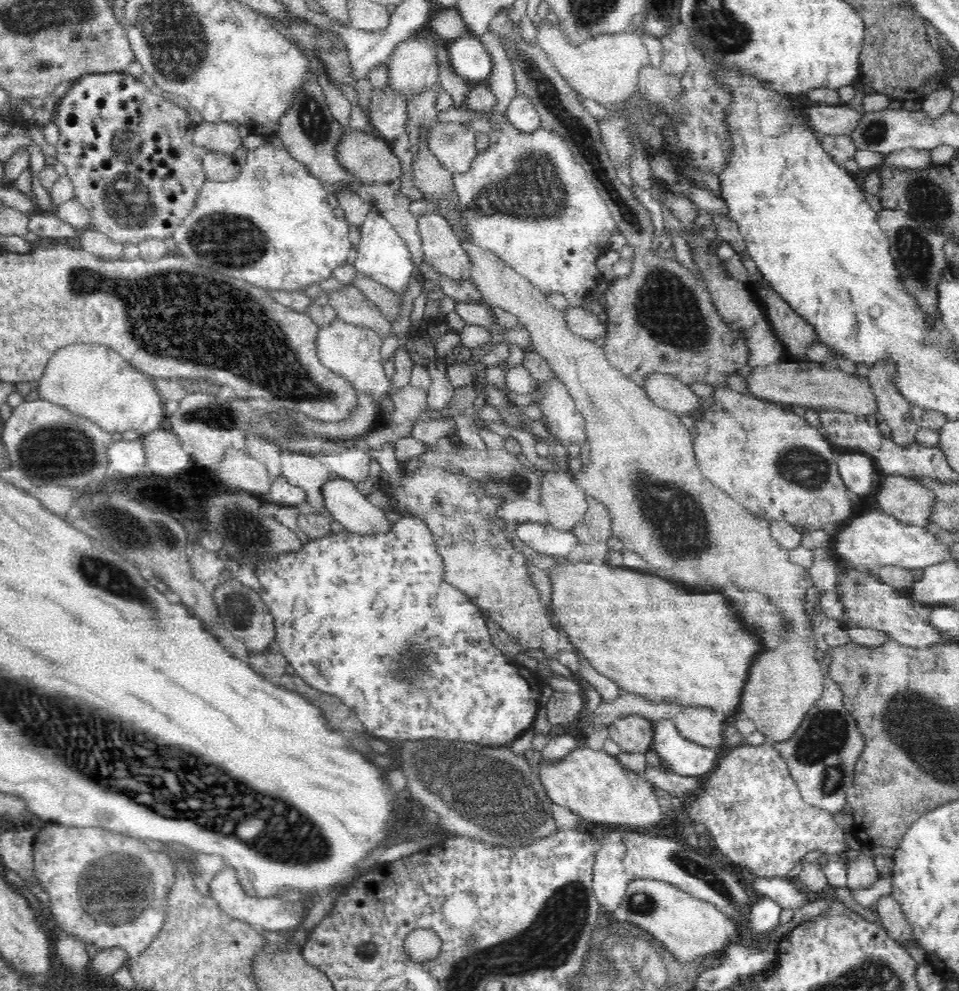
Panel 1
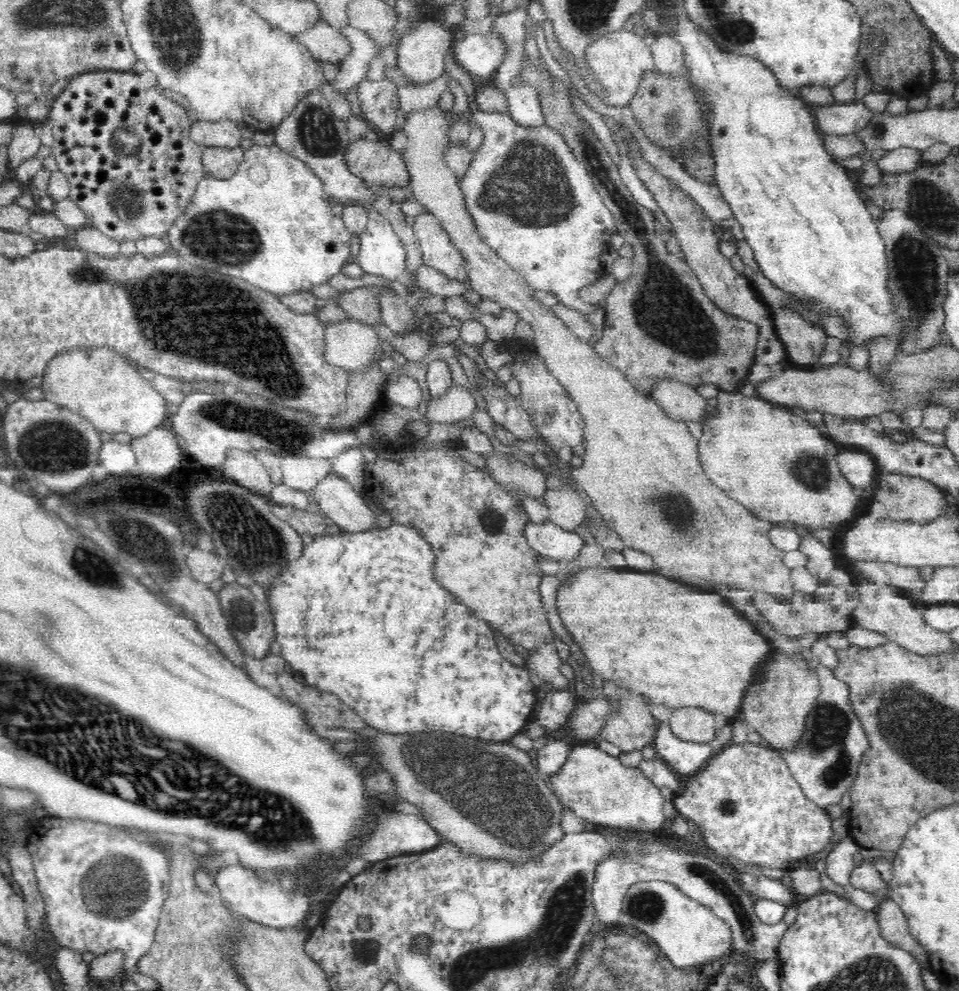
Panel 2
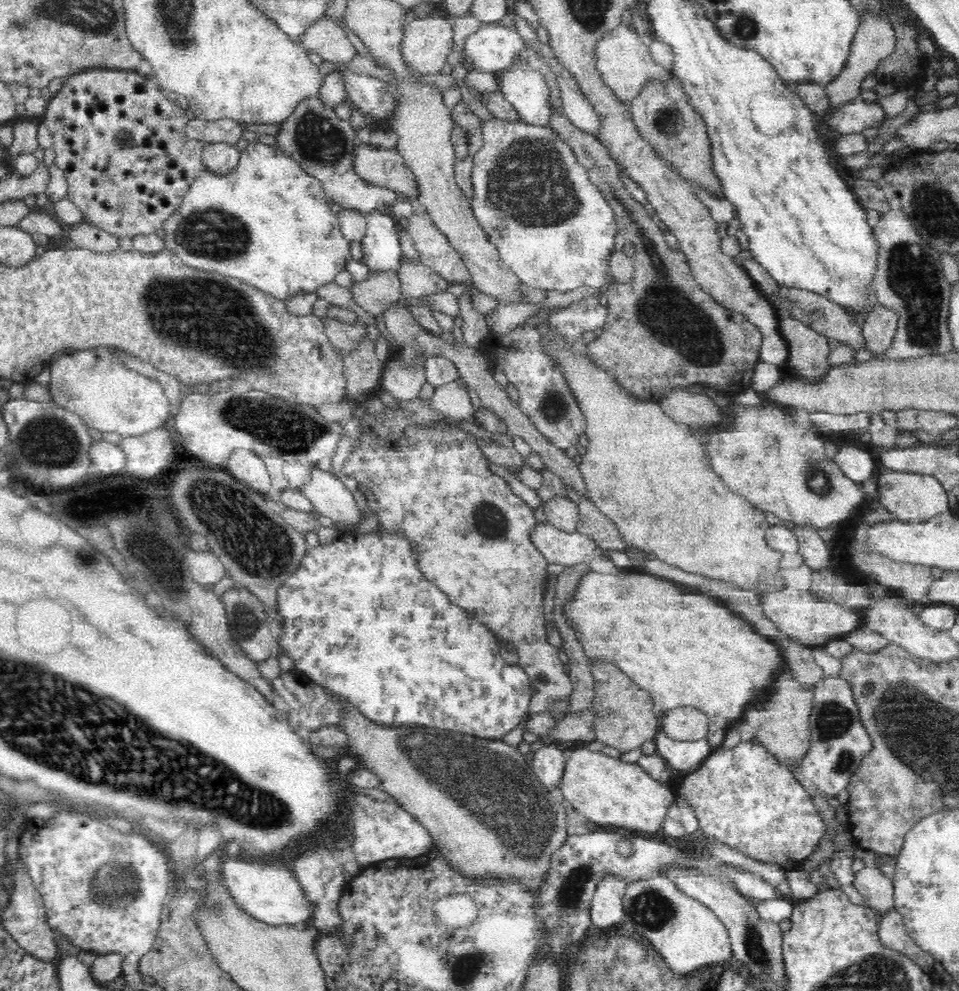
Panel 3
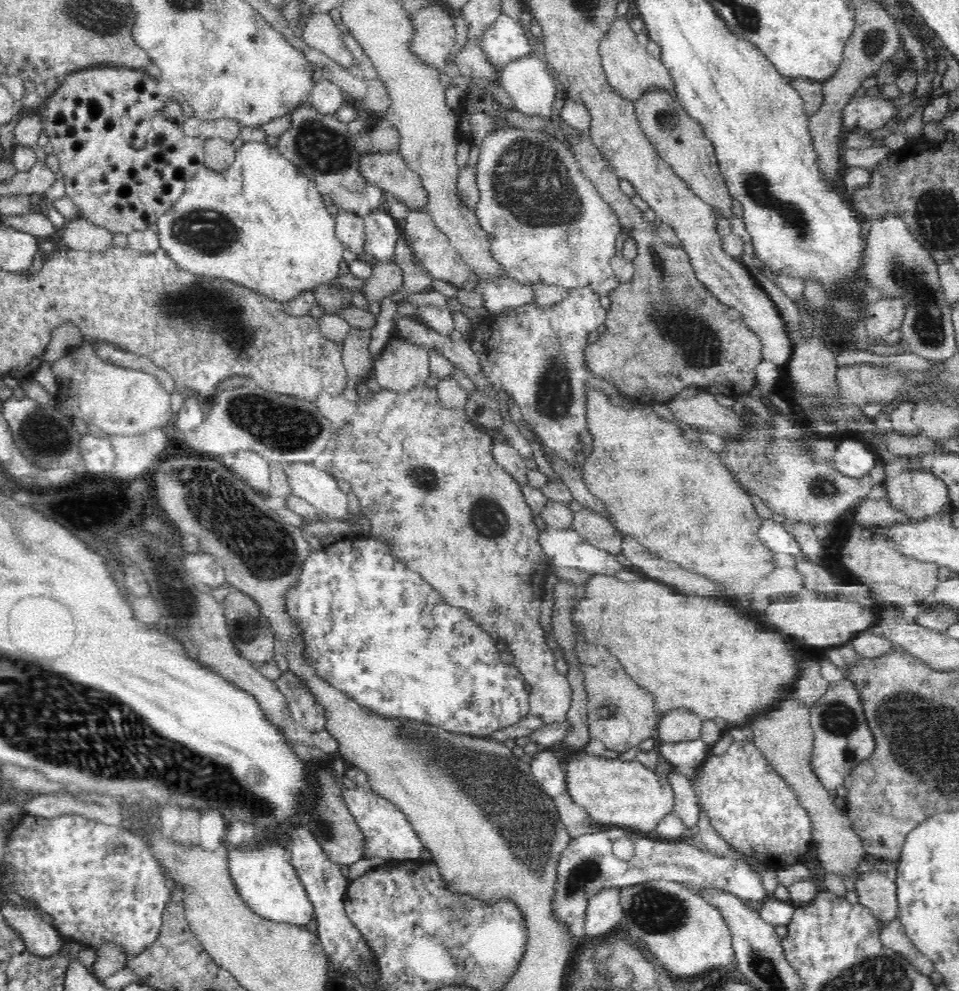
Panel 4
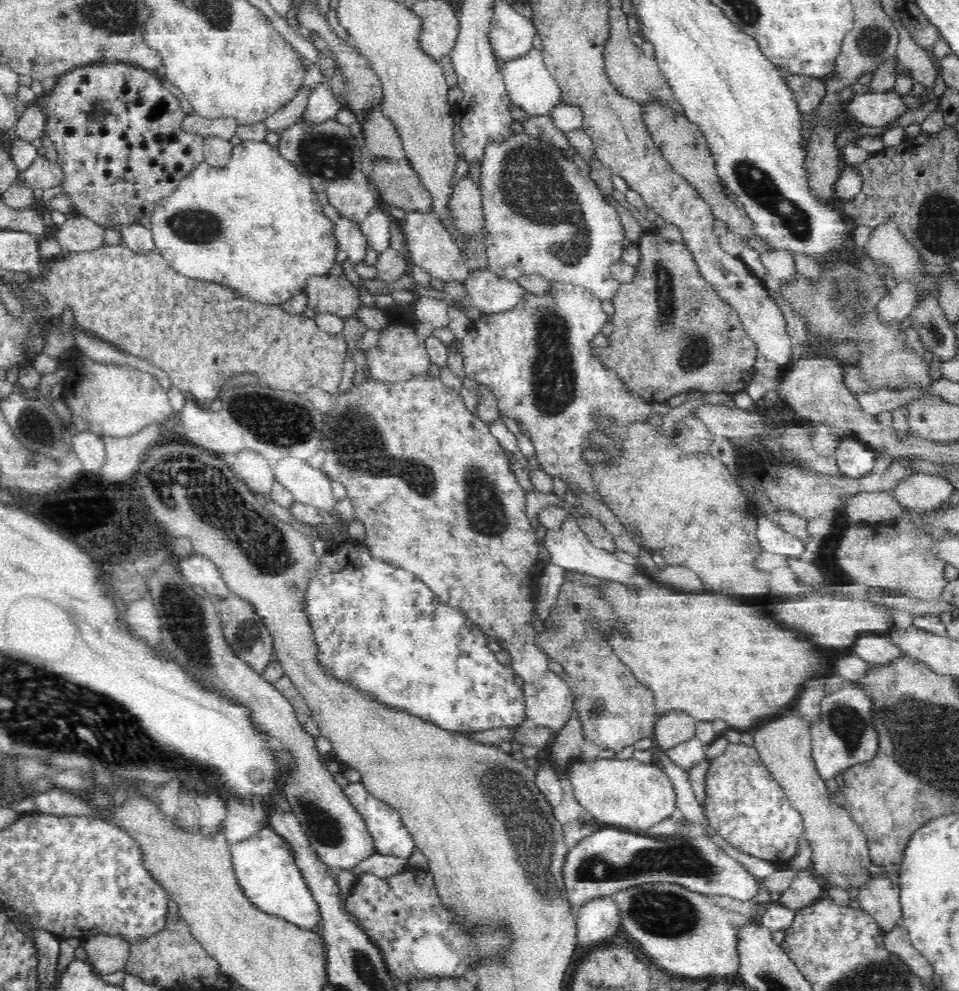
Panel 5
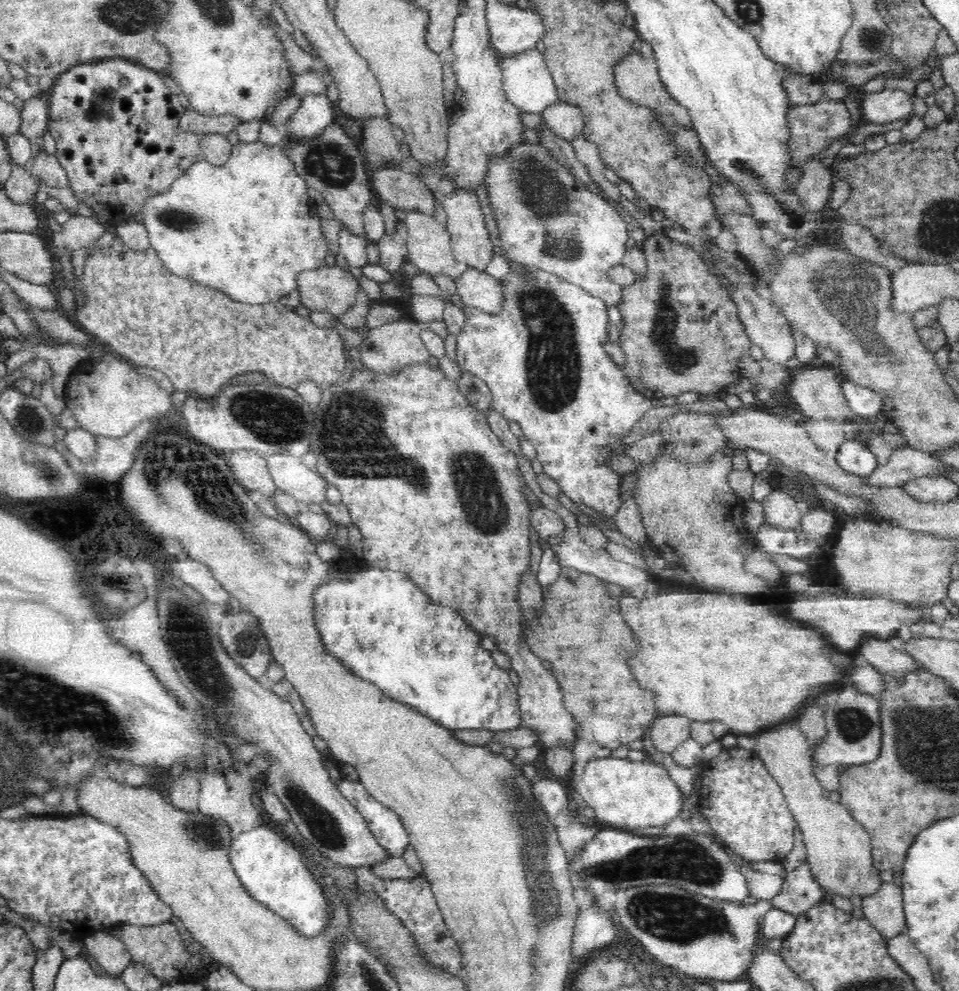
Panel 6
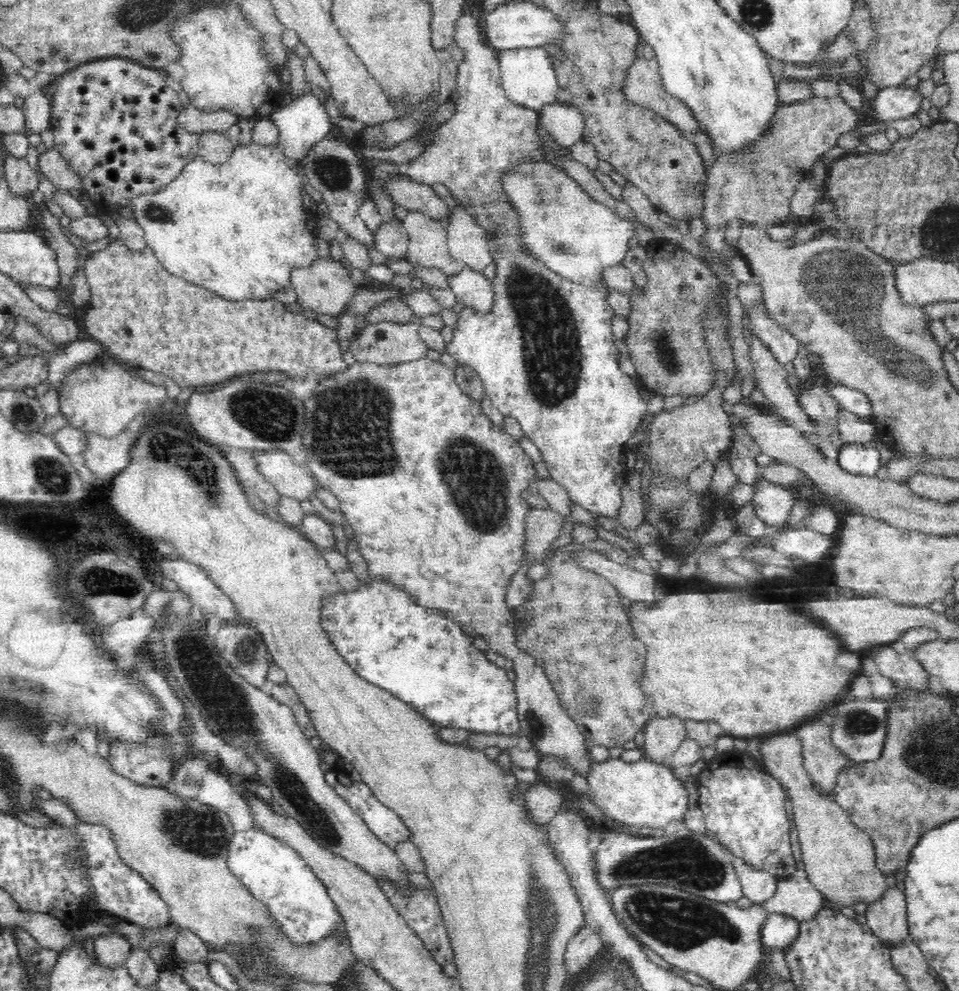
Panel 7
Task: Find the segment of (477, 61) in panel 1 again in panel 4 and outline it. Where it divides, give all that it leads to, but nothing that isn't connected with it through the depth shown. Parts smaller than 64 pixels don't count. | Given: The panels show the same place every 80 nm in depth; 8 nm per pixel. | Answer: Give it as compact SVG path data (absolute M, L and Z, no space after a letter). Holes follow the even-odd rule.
M502 14L489 30L474 41L496 69L531 53L526 30L506 14Z

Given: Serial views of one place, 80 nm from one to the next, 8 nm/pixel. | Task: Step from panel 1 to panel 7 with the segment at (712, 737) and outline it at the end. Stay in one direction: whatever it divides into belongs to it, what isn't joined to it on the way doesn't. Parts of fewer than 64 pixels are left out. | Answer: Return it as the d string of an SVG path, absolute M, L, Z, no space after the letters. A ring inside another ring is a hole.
M679 717L652 719L645 726L644 758L666 763L687 738L686 720Z

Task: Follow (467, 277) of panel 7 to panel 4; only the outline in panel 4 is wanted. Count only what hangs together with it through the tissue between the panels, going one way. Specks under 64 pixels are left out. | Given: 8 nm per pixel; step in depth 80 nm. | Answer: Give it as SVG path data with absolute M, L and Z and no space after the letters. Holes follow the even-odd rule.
M502 277L495 283L480 281L475 291L483 294L485 308L490 313L502 312L504 308L518 308L535 300L532 287L510 277Z

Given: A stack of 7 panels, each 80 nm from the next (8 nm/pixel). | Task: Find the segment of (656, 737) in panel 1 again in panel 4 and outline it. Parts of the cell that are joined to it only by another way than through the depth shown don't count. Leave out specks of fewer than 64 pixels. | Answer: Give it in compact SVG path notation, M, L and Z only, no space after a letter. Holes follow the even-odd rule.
M656 738L656 750L672 766L702 767L710 752L710 747L701 738L684 742L664 742Z

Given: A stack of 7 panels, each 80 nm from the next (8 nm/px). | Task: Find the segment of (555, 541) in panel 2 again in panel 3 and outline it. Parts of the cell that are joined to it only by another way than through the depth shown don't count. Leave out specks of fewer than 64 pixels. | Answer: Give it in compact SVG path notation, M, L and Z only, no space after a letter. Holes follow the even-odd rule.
M550 522L538 523L536 526L532 526L532 530L530 530L530 541L532 541L536 549L544 555L548 563L562 564L566 568L574 566L574 564L578 562L591 561L593 557L605 557L602 553L602 549L597 547L590 537L580 534L578 531L573 533L564 532L564 530L556 528L556 526Z

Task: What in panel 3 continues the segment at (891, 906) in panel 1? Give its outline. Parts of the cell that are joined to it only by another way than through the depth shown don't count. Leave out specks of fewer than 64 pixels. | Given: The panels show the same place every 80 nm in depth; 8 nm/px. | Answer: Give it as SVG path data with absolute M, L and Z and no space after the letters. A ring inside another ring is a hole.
M894 906L879 915L879 938L886 947L906 955L916 961L923 972L933 975L934 957L916 945L907 933L902 914Z

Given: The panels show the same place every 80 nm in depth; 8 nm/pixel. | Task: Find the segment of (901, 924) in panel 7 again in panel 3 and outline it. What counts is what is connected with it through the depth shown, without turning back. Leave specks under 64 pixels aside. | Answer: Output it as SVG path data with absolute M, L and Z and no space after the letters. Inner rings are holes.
M864 866L856 871L853 885L878 915L890 911L892 906L895 906L894 883L878 869L878 866Z

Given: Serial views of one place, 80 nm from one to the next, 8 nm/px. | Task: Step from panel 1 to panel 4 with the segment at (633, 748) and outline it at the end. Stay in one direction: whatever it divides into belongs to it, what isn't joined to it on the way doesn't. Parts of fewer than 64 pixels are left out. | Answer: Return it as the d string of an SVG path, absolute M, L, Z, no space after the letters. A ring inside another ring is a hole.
M576 632L577 657L584 673L585 689L588 691L588 724L592 739L600 740L605 748L620 753L639 746L647 738L656 738L657 726L661 715L655 708L652 693L640 688L622 668L622 664L598 644L590 645L582 641L582 635Z

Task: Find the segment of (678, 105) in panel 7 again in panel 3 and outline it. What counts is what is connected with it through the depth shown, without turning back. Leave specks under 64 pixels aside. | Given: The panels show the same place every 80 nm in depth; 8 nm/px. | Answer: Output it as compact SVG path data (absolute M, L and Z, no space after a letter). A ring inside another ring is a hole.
M618 26L616 30L608 32L604 38L596 42L594 46L594 61L596 69L605 84L612 90L619 102L629 104L634 101L648 80L668 80L672 73L662 69L654 62L649 53L649 46L642 43L640 36L632 26Z

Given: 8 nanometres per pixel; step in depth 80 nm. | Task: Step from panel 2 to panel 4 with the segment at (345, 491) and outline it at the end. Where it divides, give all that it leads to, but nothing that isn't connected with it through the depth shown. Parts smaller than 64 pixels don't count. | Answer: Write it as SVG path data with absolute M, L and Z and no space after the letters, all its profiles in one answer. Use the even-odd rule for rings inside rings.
M292 463L287 472L292 493L312 504L319 515L351 521L348 495L341 489L338 480L328 473L316 470L312 464Z

